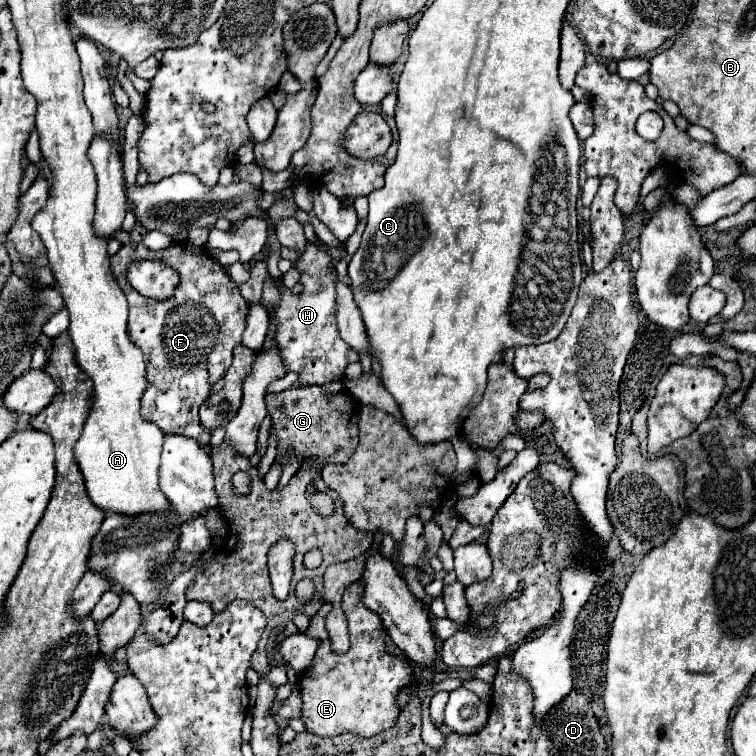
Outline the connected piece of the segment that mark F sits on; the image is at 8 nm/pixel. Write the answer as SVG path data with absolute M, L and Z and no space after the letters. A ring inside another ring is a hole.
M140 243L124 245L112 257L110 267L120 289L128 297L128 335L132 343L142 349L146 361L148 387L142 395L142 417L156 423L164 433L186 435L206 447L212 431L200 425L198 409L210 395L212 385L230 367L232 349L242 343L248 303L224 273L224 267L214 261L204 247L192 243L180 243L164 251L150 251ZM138 259L162 261L180 273L180 283L172 297L156 301L132 289L126 271L130 263Z

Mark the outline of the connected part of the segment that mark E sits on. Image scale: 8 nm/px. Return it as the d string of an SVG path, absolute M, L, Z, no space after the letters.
M344 591L342 609L348 619L350 651L346 651L344 657L340 653L328 651L318 653L312 659L312 667L306 669L298 679L302 695L300 719L304 721L306 731L320 737L332 737L346 731L358 733L362 737L372 737L396 723L400 713L396 709L396 691L410 683L410 669L408 663L392 659L384 653L382 619L370 611L362 599L358 603L356 591Z

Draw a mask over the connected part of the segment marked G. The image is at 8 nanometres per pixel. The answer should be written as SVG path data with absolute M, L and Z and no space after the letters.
M318 385L290 387L276 395L268 393L266 407L272 419L270 435L276 437L276 461L280 461L280 457L284 457L290 449L284 463L280 463L282 467L288 467L294 459L300 459L300 463L312 461L316 469L330 463L346 463L358 447L360 407L356 407L356 401L346 391L330 395Z

